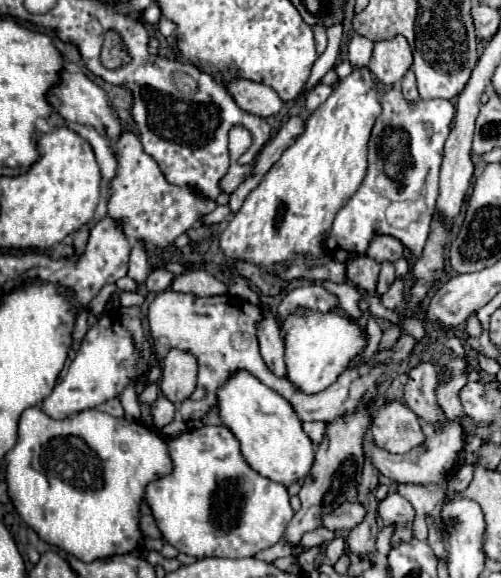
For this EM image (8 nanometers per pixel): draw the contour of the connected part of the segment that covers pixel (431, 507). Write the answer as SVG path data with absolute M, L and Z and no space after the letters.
M398 485L398 493L406 497L414 509L416 509L416 519L414 519L414 533L418 539L428 537L426 529L426 513L438 511L442 505L446 488L437 485L435 487L418 487L418 485Z

